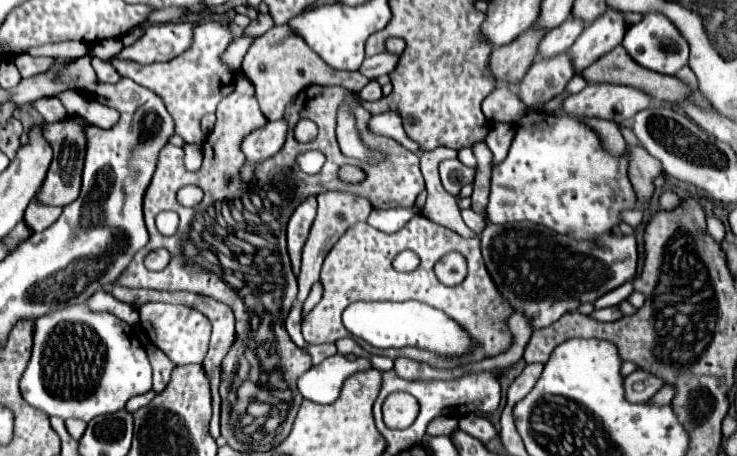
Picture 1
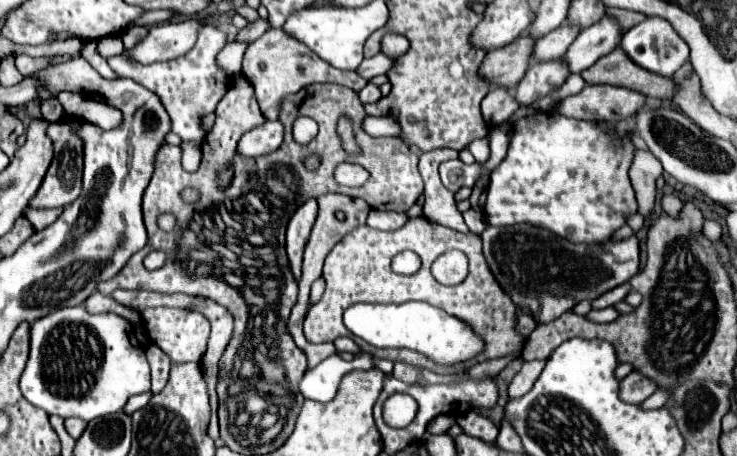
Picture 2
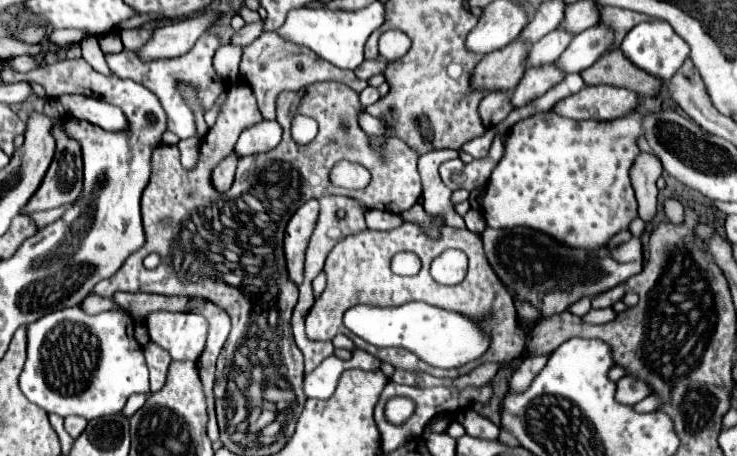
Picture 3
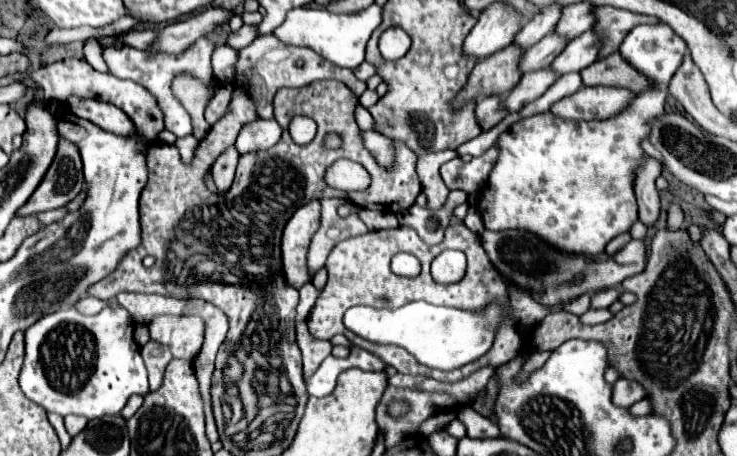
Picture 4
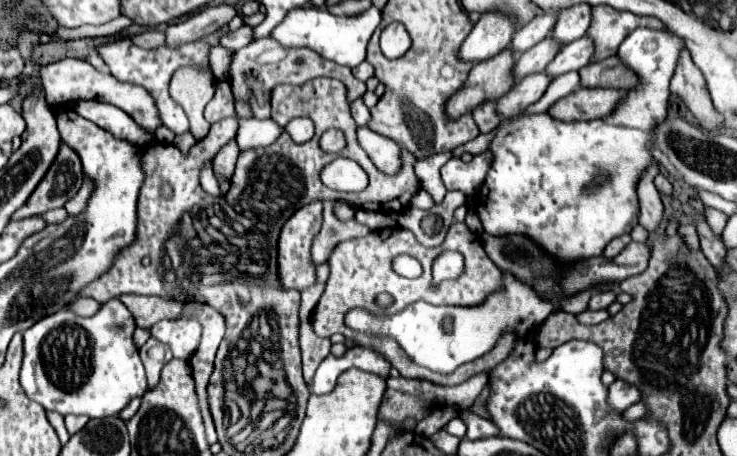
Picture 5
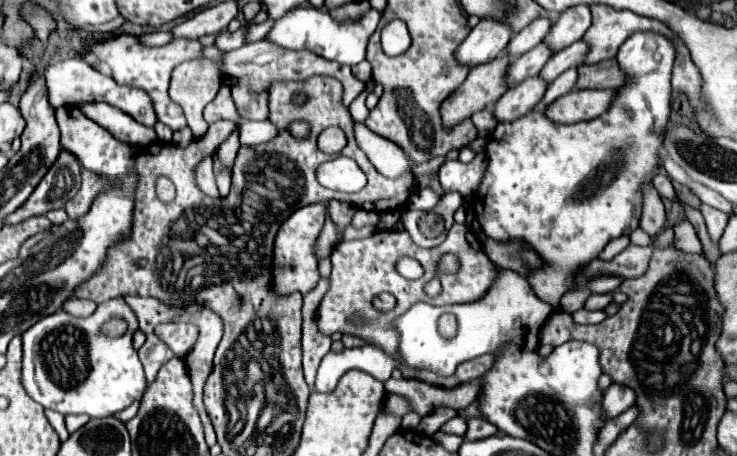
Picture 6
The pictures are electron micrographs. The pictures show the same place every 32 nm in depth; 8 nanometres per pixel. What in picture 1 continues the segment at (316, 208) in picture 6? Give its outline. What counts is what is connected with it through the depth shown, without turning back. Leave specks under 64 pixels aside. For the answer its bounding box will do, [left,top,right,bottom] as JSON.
[288,196,316,276]

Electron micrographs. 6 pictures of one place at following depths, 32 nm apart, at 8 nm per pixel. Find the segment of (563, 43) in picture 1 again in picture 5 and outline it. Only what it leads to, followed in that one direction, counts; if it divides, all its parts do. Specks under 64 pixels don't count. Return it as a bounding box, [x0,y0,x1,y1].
[512,38,560,82]

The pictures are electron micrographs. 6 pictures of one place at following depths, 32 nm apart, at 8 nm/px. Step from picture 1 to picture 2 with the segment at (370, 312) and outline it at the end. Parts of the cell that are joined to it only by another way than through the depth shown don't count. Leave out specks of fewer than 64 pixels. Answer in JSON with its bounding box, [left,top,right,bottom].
[344,302,484,366]

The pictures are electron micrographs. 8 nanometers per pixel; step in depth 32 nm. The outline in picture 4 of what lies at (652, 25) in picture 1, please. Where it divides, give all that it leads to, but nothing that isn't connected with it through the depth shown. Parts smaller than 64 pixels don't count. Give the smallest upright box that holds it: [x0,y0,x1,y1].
[478,24,688,256]

